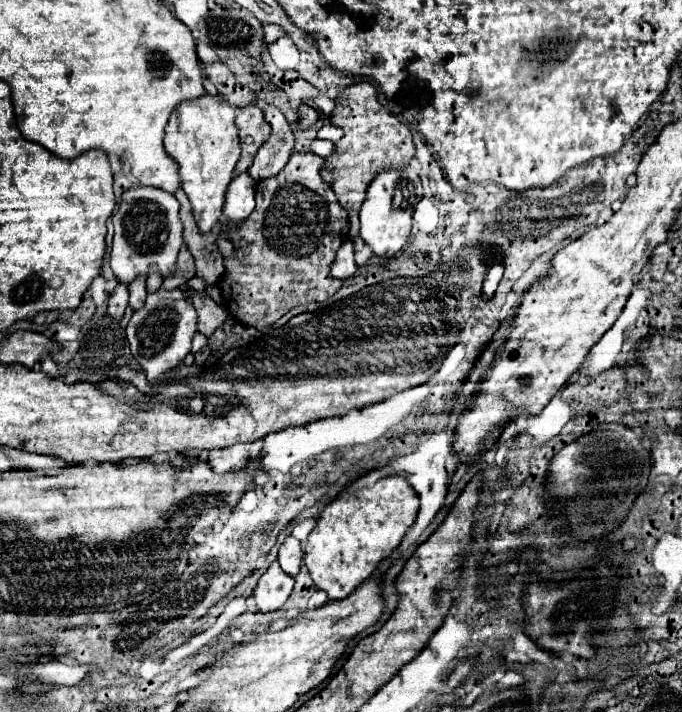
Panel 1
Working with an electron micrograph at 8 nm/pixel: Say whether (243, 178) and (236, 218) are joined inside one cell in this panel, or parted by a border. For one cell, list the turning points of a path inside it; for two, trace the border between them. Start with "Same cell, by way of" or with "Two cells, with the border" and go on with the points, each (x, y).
Same cell, by way of (240, 198)

